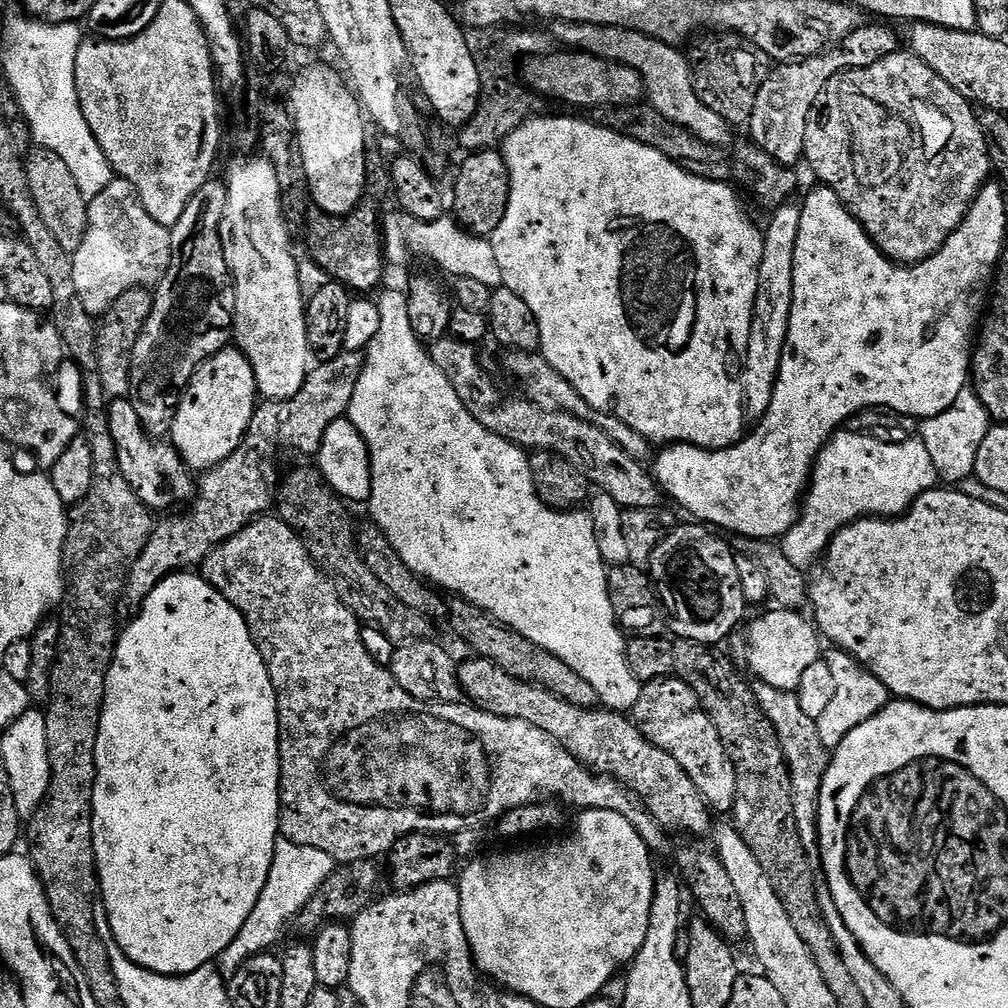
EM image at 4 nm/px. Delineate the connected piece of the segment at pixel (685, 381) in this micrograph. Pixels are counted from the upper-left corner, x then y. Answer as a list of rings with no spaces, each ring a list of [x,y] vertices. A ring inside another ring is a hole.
[[[541,114],[531,120],[526,121],[518,130],[514,130],[514,134],[510,134],[508,139],[502,145],[502,153],[504,162],[509,168],[510,180],[510,196],[509,204],[506,206],[506,214],[502,219],[501,225],[494,230],[489,239],[478,237],[471,234],[464,226],[458,223],[455,217],[445,214],[434,221],[424,221],[414,218],[412,215],[401,211],[386,212],[383,219],[384,236],[388,243],[388,258],[396,264],[402,263],[408,250],[422,253],[424,257],[432,260],[448,274],[452,275],[453,279],[473,278],[478,282],[485,283],[494,290],[501,287],[514,290],[514,294],[518,294],[518,298],[523,298],[526,301],[526,306],[530,306],[530,310],[534,314],[534,318],[538,318],[538,330],[540,331],[540,346],[538,349],[539,355],[544,357],[546,362],[550,362],[550,366],[554,366],[554,370],[558,370],[558,374],[562,374],[562,378],[566,378],[566,382],[570,382],[570,386],[574,386],[574,390],[578,390],[578,394],[582,394],[584,401],[591,406],[593,413],[606,412],[618,417],[622,422],[626,422],[626,426],[630,426],[634,430],[638,430],[638,434],[642,434],[650,442],[656,440],[660,446],[671,446],[673,444],[693,444],[695,448],[707,448],[715,450],[717,448],[728,448],[732,444],[737,444],[745,435],[746,413],[744,410],[744,391],[742,390],[742,382],[740,381],[740,370],[742,367],[742,357],[746,346],[750,342],[750,322],[752,321],[752,311],[754,310],[754,294],[758,294],[758,266],[762,266],[762,246],[764,245],[764,233],[750,217],[744,213],[744,208],[740,205],[740,200],[736,197],[737,189],[731,183],[721,182],[718,180],[707,180],[701,176],[690,174],[684,168],[679,168],[670,158],[666,158],[666,154],[662,154],[658,150],[654,150],[650,146],[646,146],[642,142],[638,142],[634,138],[624,136],[620,132],[614,131],[612,128],[604,127],[603,123],[596,122],[591,124],[588,120],[575,120],[572,116],[548,116],[549,114]]]

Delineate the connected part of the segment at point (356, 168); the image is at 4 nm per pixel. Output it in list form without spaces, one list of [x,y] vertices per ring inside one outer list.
[[[312,64],[297,74],[288,92],[288,103],[296,123],[296,146],[302,154],[302,166],[306,166],[306,187],[312,191],[312,200],[316,203],[313,205],[328,216],[349,216],[365,199],[364,183],[368,180],[368,156],[364,153],[368,148],[364,141],[366,113],[355,91],[341,69],[339,72],[328,64]]]

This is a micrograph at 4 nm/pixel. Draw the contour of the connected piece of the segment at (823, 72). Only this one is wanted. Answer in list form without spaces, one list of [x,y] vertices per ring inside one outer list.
[[[863,23],[858,30],[849,34],[841,44],[828,49],[826,52],[820,52],[817,56],[808,56],[804,60],[784,62],[773,67],[772,73],[768,75],[762,86],[762,90],[758,90],[758,102],[754,102],[754,114],[750,121],[750,129],[752,128],[751,143],[755,144],[757,148],[766,150],[766,154],[770,154],[770,158],[774,158],[780,164],[796,166],[796,163],[801,163],[804,160],[806,122],[810,118],[810,110],[814,106],[818,94],[826,86],[826,82],[830,82],[830,78],[834,78],[839,72],[847,72],[850,68],[874,66],[874,62],[882,62],[882,58],[901,51],[902,44],[900,44],[899,38],[888,29],[891,27],[887,23],[872,23],[876,24]]]

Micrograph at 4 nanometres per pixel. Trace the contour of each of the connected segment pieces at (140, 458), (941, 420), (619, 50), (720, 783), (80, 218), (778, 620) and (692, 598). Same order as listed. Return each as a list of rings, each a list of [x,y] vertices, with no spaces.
[[[113,399],[108,405],[108,417],[110,438],[114,438],[120,473],[122,478],[126,478],[126,482],[130,482],[130,490],[134,490],[134,494],[138,494],[140,501],[150,510],[168,508],[171,504],[187,505],[198,491],[198,480],[193,469],[180,457],[180,453],[171,443],[157,442],[144,429],[131,399]]]
[[[971,387],[964,388],[945,412],[929,416],[921,423],[919,440],[926,446],[937,477],[945,485],[957,486],[963,479],[974,475],[974,461],[978,458],[978,449],[982,446],[989,427],[990,417],[986,406],[982,406]]]
[[[589,24],[551,25],[550,32],[557,45],[574,52],[594,54],[603,60],[609,60],[622,66],[630,66],[638,70],[644,83],[647,103],[662,114],[662,118],[670,118],[683,128],[689,128],[702,142],[717,146],[728,146],[733,143],[733,125],[727,124],[710,106],[698,98],[698,90],[694,90],[692,68],[688,65],[688,57],[679,47],[658,42],[654,38],[646,38],[646,34],[638,34],[638,30],[622,30],[622,26],[590,26]]]
[[[667,676],[643,685],[640,700],[634,709],[634,723],[648,741],[658,746],[658,750],[670,753],[674,762],[678,762],[678,766],[690,774],[690,782],[698,786],[713,813],[731,813],[735,809],[738,778],[734,762],[728,757],[726,746],[722,746],[722,738],[718,738],[714,722],[686,681]]]
[[[36,146],[27,153],[24,165],[26,178],[30,178],[30,194],[34,194],[34,202],[38,202],[38,214],[42,214],[42,222],[54,234],[54,239],[67,252],[77,252],[86,238],[88,229],[88,201],[78,190],[78,182],[74,174],[70,174],[66,162],[54,154],[54,150]]]
[[[777,607],[776,612],[768,612],[761,620],[752,624],[748,632],[748,664],[759,683],[774,686],[778,690],[795,692],[802,682],[802,674],[816,660],[821,659],[822,637],[813,621],[796,610]]]
[[[700,522],[688,523],[692,524],[681,523],[669,532],[656,547],[650,575],[670,621],[671,635],[716,646],[739,626],[746,611],[742,582],[738,582],[737,553],[711,527]]]

